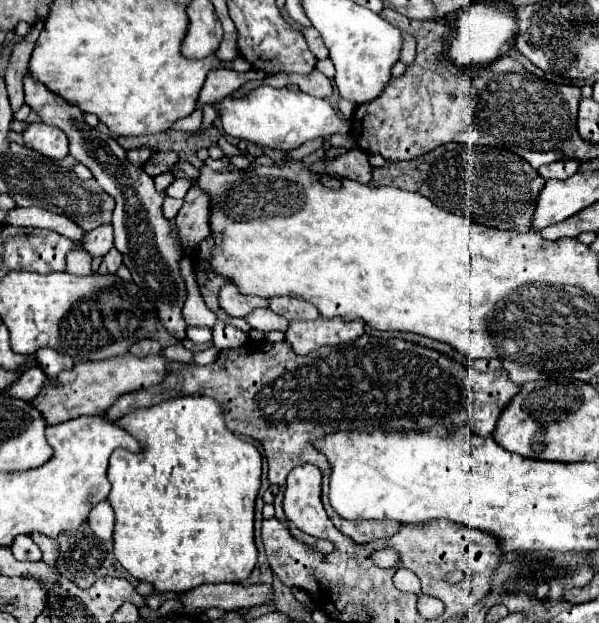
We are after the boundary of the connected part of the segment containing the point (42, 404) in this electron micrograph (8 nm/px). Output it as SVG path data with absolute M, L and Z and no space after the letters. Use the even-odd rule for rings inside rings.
M124 353L120 357L110 357L106 361L78 363L70 371L62 371L54 379L46 377L40 395L34 397L30 403L34 405L34 409L40 411L42 419L48 425L58 425L62 421L70 421L80 415L104 415L104 411L120 395L162 383L166 377L166 363L168 361L162 355L140 359L130 353Z

